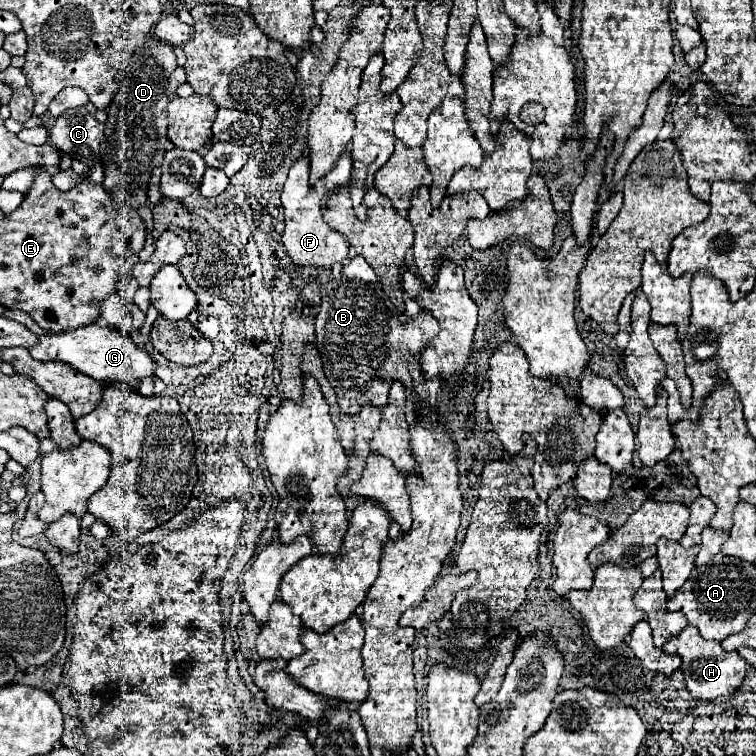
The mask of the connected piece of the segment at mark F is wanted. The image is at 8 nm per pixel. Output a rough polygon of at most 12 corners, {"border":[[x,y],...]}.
{"border":[[349,151],[315,187],[299,157],[283,185],[283,247],[295,265],[345,265],[349,243],[321,217],[351,177]]}

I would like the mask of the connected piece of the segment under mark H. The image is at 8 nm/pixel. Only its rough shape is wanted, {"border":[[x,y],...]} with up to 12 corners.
{"border":[[687,625],[663,653],[683,659],[695,699],[731,697],[747,663]]}

